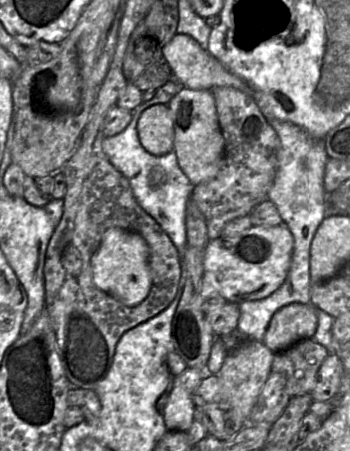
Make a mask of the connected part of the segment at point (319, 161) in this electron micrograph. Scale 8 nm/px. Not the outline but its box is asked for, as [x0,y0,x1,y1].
[237,120,328,341]

